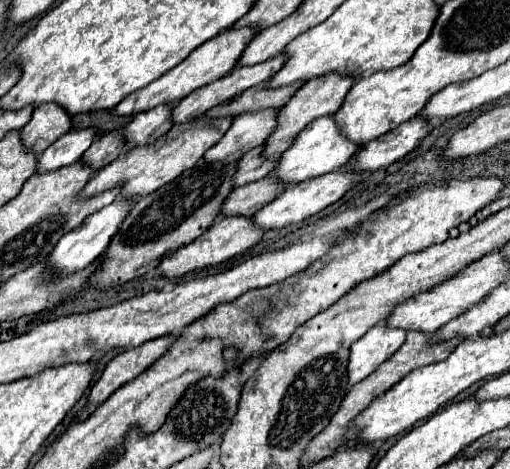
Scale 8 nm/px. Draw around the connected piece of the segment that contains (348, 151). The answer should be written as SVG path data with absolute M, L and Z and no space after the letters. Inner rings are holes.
M322 116L318 120L314 120L310 126L306 126L292 148L288 148L282 156L280 156L280 162L278 162L278 176L282 182L288 182L288 184L298 184L298 182L304 182L306 178L314 178L314 176L322 176L326 172L332 172L332 170L338 170L342 166L346 166L354 156L356 152L360 150L362 146L344 138L334 116Z

